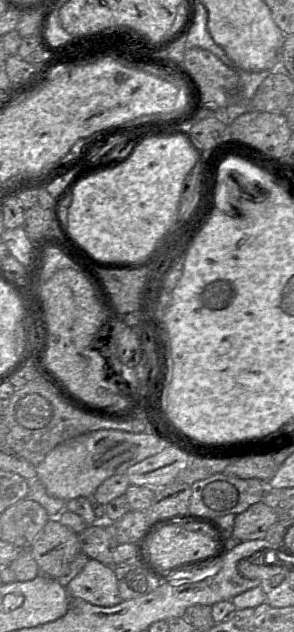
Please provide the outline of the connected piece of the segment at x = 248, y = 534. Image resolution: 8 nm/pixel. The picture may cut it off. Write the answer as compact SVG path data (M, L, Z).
M260 501L236 515L232 534L241 542L262 538L278 521L278 516L271 507Z

